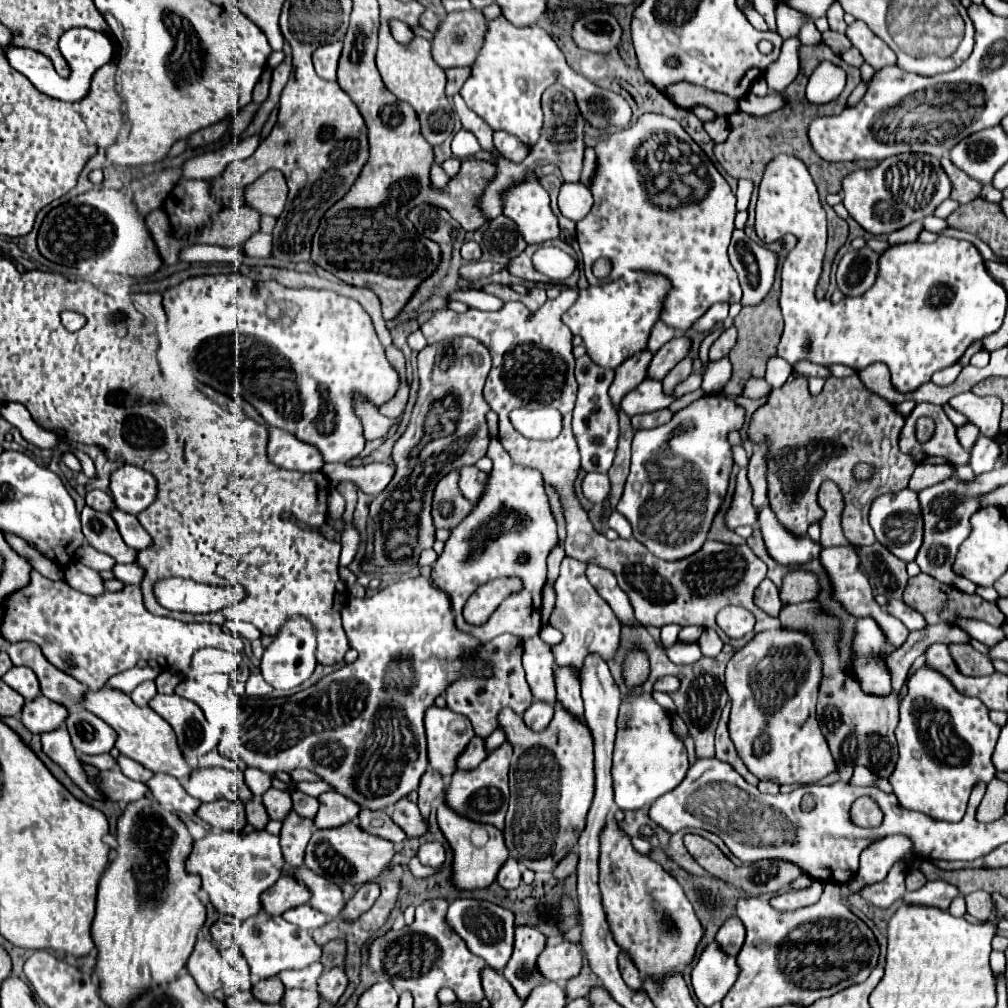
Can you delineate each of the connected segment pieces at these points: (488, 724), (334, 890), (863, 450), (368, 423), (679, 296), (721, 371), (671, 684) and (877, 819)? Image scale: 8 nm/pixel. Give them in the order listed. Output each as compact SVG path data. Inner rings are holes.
M500 635L490 643L484 643L484 653L488 653L492 663L496 663L496 675L492 679L472 679L472 675L464 675L452 687L448 687L446 703L452 711L462 713L470 719L476 735L488 737L498 727L498 713L504 707L510 707L518 715L522 715L532 705L532 693L524 679L522 669L522 641L514 635Z
M306 867L296 869L296 875L300 875L300 879L304 879L304 883L308 883L308 887L312 887L310 905L316 907L318 911L322 911L324 915L328 915L328 919L336 919L346 905L342 889L336 883L332 883L320 875L314 875Z
M858 375L846 379L826 379L826 385L820 395L810 395L806 379L788 379L788 383L780 389L772 389L766 405L762 405L752 421L750 421L750 439L762 443L766 437L770 439L770 455L768 455L768 499L770 507L776 511L776 517L784 527L788 527L796 535L804 535L808 525L820 521L824 517L824 509L818 505L818 489L826 479L832 479L844 493L846 509L842 517L842 529L846 539L852 545L864 547L876 541L874 531L868 523L870 503L884 493L898 493L908 487L908 481L916 469L916 459L912 455L904 455L898 449L898 433L904 427L902 415L896 411L896 405L888 403L880 395L868 391ZM856 463L872 463L874 477L870 481L856 481L852 469Z
M358 401L358 403L356 403L356 413L358 413L360 419L362 419L364 437L366 437L368 441L386 437L386 435L390 433L390 429L400 423L400 421L396 421L396 419L390 419L390 417L380 415L380 413L376 411L376 407L368 407L368 403L364 403L364 401Z
M644 115L644 119L632 123L632 127L610 135L604 143L598 143L596 157L596 179L590 185L594 207L576 225L588 283L608 283L620 279L630 269L666 275L672 281L672 291L660 319L678 331L688 331L714 303L740 301L742 289L736 279L736 271L732 271L728 261L728 245L736 217L736 197L732 195L726 179L716 171L706 153L700 151L680 123L662 115ZM650 199L660 199L660 205ZM600 257L608 257L612 261L610 279L596 279L592 275L592 263Z
M720 359L720 361L712 361L708 365L708 369L704 371L704 381L702 381L702 389L706 391L706 395L716 395L722 393L724 383L728 383L730 375L732 375L732 365L728 359Z
M666 675L666 677L660 677L656 683L654 683L654 691L662 691L662 693L674 693L676 689L680 687L680 681L672 675Z
M860 797L850 807L850 819L858 827L878 827L882 823L882 811L868 797Z

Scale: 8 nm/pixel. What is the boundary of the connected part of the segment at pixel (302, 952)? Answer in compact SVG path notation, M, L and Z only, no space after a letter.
M260 911L260 915L254 915L252 919L246 919L234 933L236 947L240 955L248 961L252 981L258 983L260 979L270 979L276 977L282 971L288 969L304 969L314 961L320 961L322 949L316 945L316 941L310 937L308 931L298 929L296 925L284 921L278 915L268 915Z

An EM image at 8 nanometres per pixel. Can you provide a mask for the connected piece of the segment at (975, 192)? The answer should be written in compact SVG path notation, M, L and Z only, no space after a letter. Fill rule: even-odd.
M948 155L942 157L942 167L944 167L944 171L948 173L948 177L952 179L952 187L954 187L954 189L952 189L952 199L956 199L958 203L970 203L972 199L980 197L982 185L980 185L976 179L964 175L964 171L958 169L958 167L950 161Z

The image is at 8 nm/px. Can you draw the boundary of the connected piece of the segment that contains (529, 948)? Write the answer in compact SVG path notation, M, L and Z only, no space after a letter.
M528 925L516 929L514 953L508 965L504 967L504 977L508 979L508 983L514 987L516 995L522 1001L530 995L534 987L546 983L546 979L536 967L536 961L544 951L544 947L546 947L546 937L538 929Z

